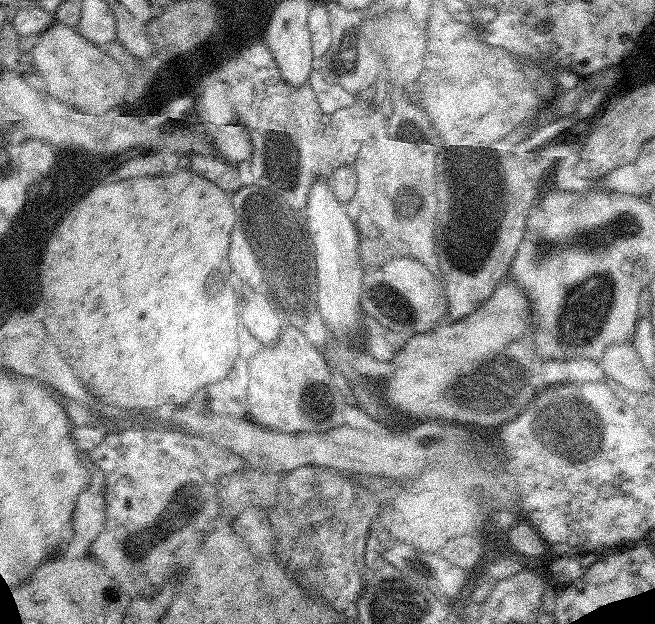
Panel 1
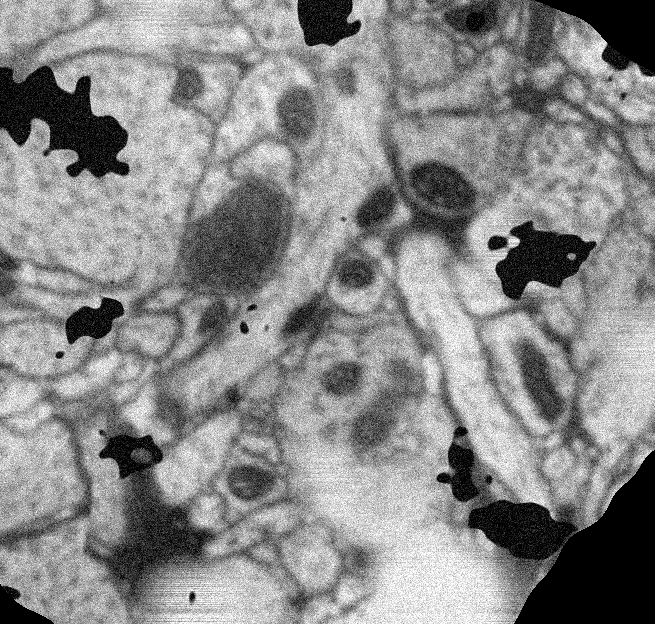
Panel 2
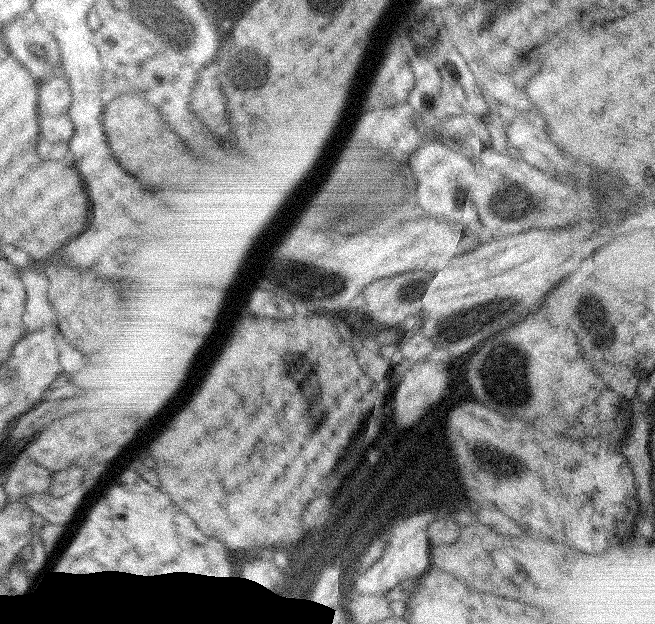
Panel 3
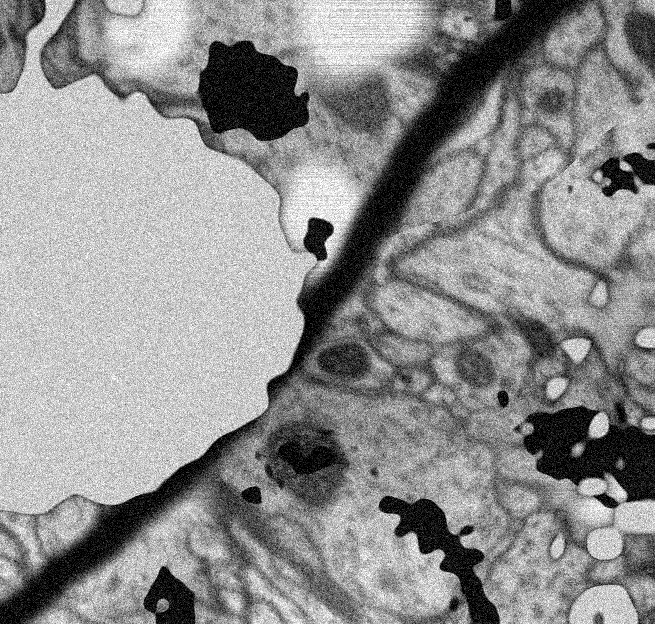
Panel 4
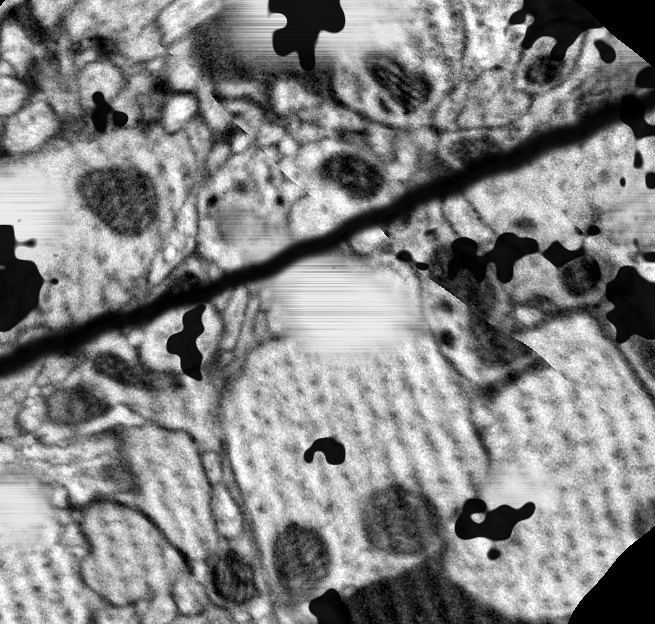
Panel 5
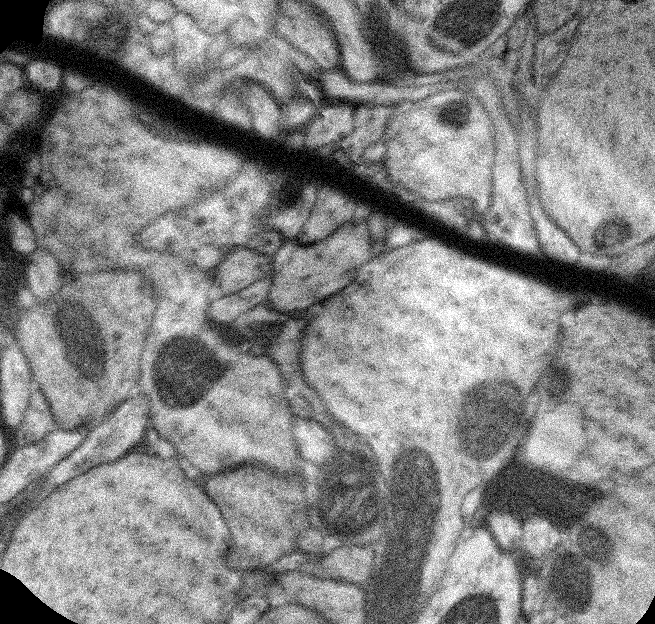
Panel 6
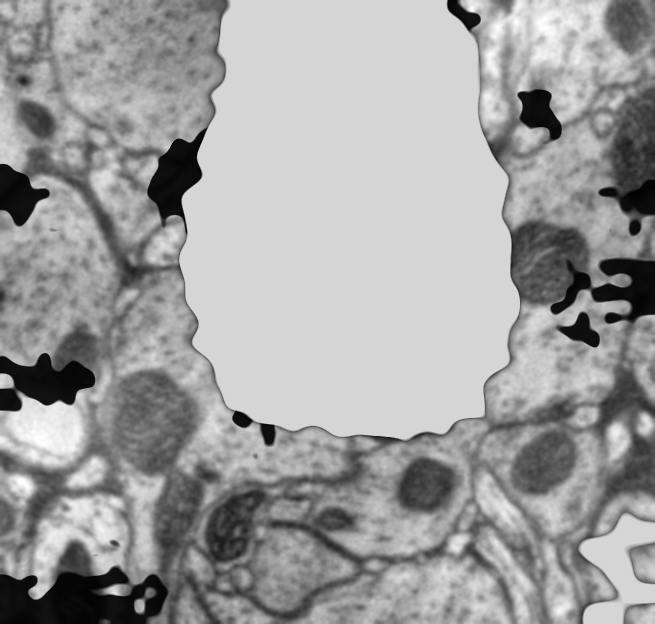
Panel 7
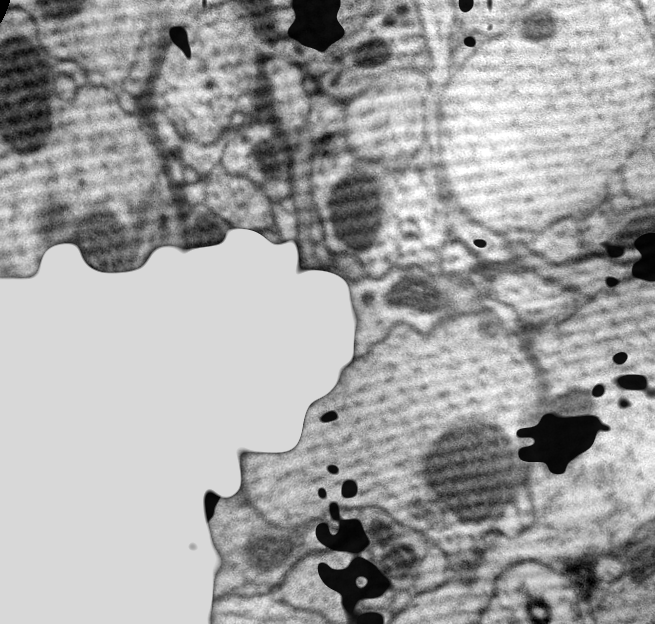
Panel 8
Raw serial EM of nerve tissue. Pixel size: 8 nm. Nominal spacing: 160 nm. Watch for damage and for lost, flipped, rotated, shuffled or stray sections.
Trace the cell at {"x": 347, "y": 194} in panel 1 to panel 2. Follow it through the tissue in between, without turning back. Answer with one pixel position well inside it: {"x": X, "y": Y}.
{"x": 265, "y": 386}

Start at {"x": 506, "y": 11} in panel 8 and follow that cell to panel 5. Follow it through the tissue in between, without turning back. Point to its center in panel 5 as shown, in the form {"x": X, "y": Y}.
{"x": 492, "y": 102}

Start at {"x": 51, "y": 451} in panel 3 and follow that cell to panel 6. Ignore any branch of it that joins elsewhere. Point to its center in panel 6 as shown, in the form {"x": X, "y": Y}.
{"x": 37, "y": 424}

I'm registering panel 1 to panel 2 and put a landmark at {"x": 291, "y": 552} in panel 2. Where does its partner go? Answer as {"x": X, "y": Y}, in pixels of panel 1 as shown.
{"x": 391, "y": 9}

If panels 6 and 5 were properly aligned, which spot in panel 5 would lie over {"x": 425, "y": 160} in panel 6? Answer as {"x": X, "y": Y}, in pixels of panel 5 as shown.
{"x": 340, "y": 207}

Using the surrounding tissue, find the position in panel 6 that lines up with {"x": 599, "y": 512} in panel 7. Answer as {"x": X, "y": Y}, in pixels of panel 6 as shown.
{"x": 7, "y": 370}

